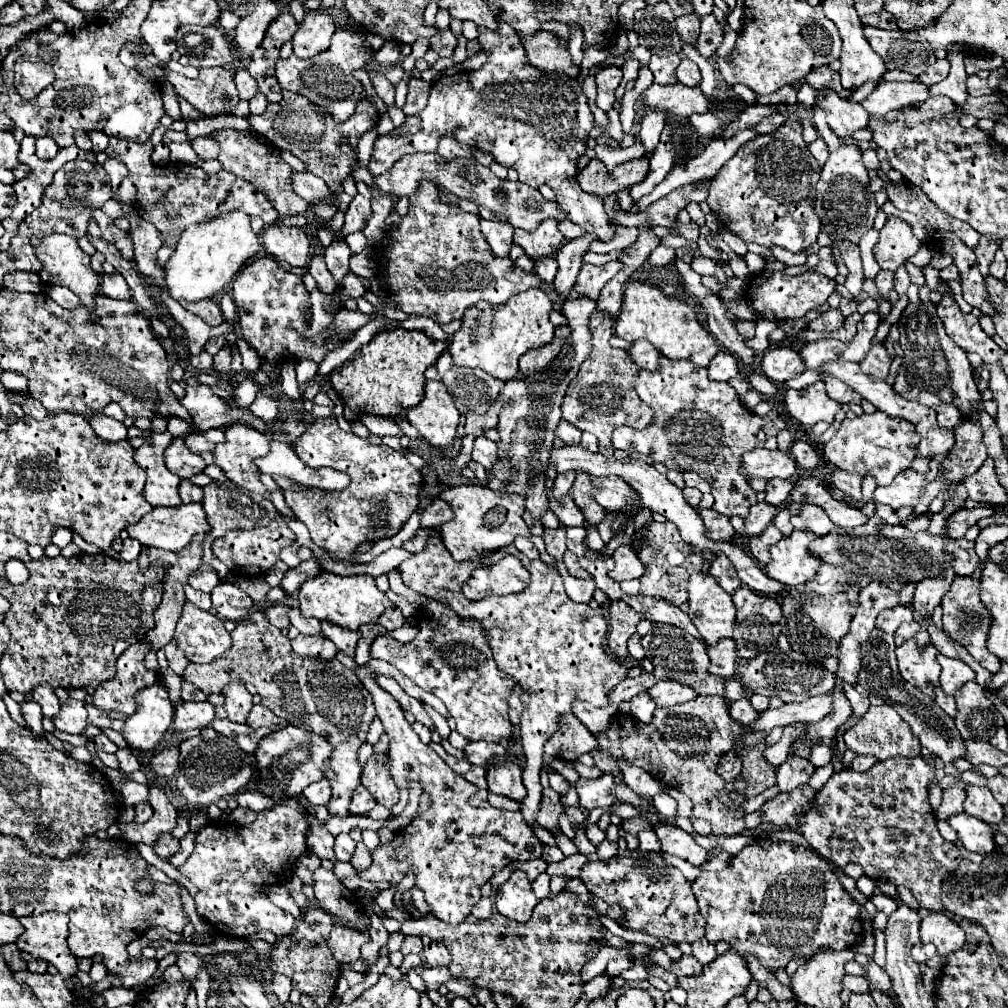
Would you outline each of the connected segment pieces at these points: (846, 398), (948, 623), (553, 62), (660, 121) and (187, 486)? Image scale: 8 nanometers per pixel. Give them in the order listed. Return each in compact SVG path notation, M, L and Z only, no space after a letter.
M827 377L825 385L827 385L827 395L831 399L835 399L837 403L841 403L841 405L861 403L861 395L857 391L853 391L849 385L845 385L843 381L837 381L835 377Z
M977 569L969 577L955 577L953 579L951 589L941 599L941 607L943 607L943 629L949 633L949 637L953 641L957 641L963 647L967 647L967 651L975 657L975 661L981 667L985 667L991 673L997 673L999 667L1001 667L1001 661L993 653L987 651L987 627L991 623L991 615L983 607L983 603L979 601L979 577L981 577L981 571Z
M539 31L535 35L523 35L517 33L521 45L525 47L525 55L527 61L545 71L545 73L565 73L569 77L577 77L579 75L579 67L571 61L565 43L561 39L557 39L553 33L549 31Z
M649 111L643 121L641 121L641 143L645 147L645 155L643 157L649 157L653 153L653 149L657 147L659 143L659 135L665 127L665 113L663 111Z
M187 479L181 481L181 487L179 487L179 495L181 495L181 501L183 503L193 503L193 501L201 501L203 499L203 489L189 483Z

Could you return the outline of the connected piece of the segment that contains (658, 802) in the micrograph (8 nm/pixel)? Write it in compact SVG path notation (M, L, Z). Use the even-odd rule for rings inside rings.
M659 793L653 797L653 805L657 809L657 813L665 819L673 819L675 811L677 811L677 801L673 797L669 797L667 793Z

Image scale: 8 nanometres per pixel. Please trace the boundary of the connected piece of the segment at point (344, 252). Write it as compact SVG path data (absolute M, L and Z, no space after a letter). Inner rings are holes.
M333 241L329 247L325 247L325 263L329 273L335 277L335 281L343 281L343 275L349 271L349 257L351 257L351 249L347 247L345 241Z

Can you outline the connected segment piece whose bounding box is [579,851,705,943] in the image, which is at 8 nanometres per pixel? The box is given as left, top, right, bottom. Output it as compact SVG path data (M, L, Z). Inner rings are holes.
M651 853L649 859L645 859L651 865L657 865L651 875L643 875L633 869L633 861L643 859L641 855L627 855L619 861L589 861L583 865L579 879L587 885L587 889L599 897L603 897L609 905L617 903L625 909L625 923L627 929L645 931L663 943L693 943L703 937L705 933L705 921L699 913L695 895L691 891L691 881L683 877L683 873L675 867L665 867L657 853Z

